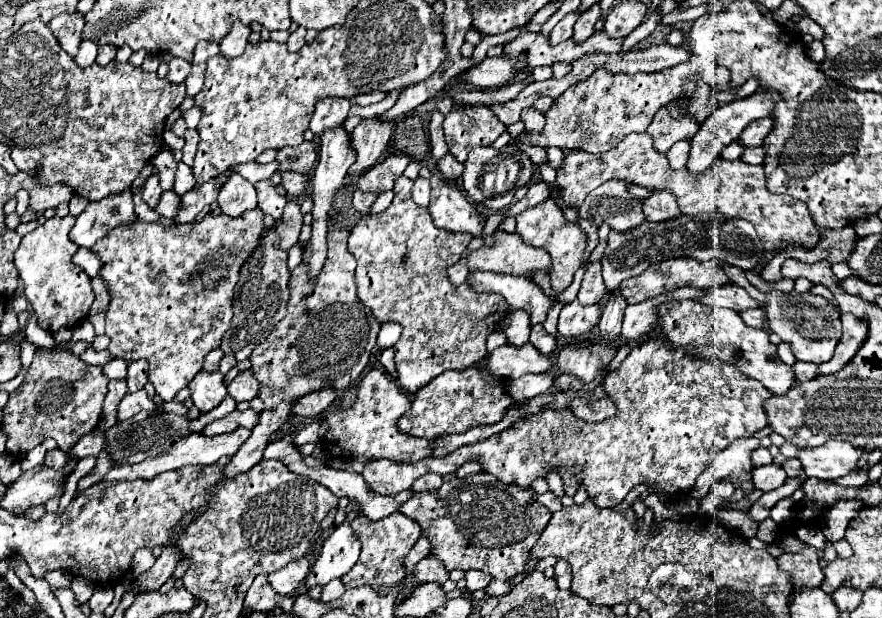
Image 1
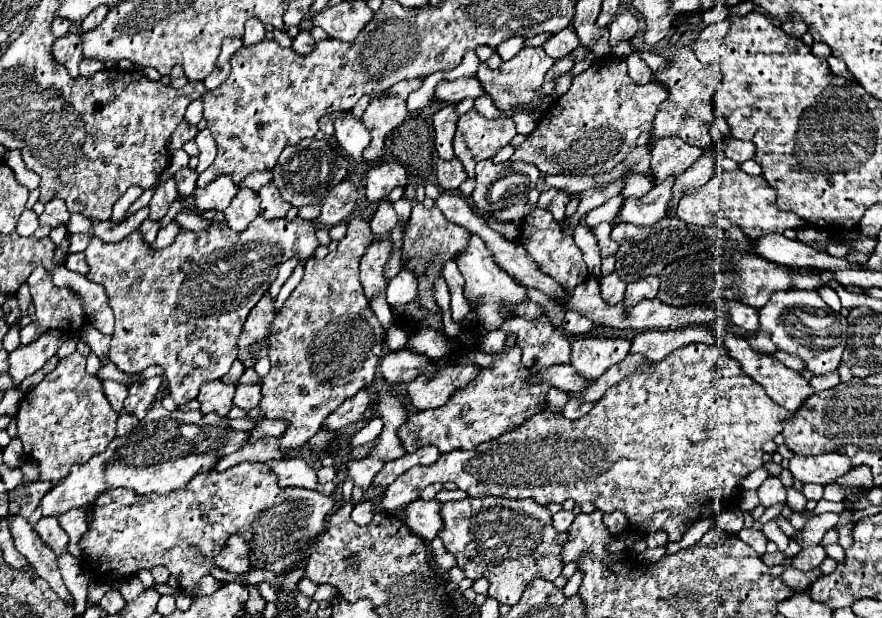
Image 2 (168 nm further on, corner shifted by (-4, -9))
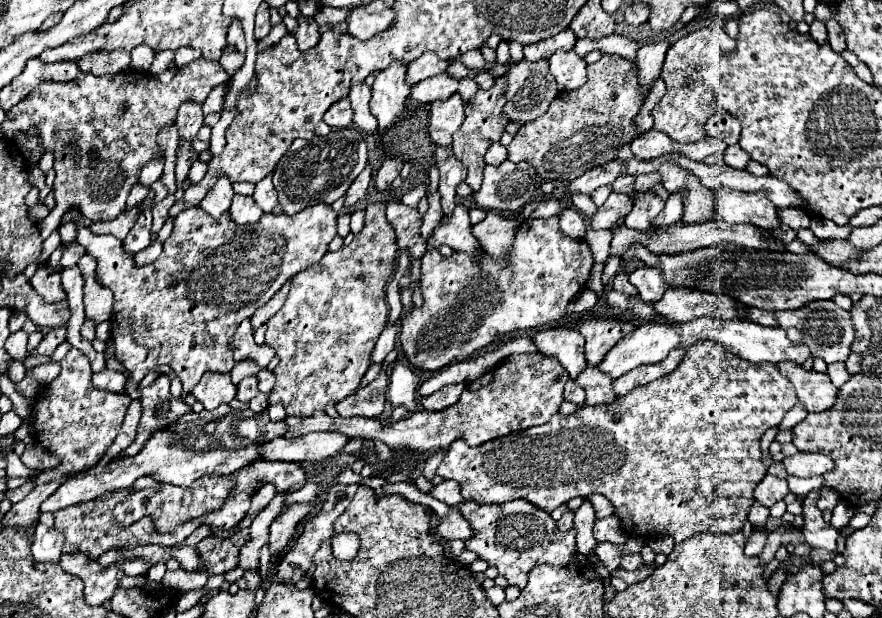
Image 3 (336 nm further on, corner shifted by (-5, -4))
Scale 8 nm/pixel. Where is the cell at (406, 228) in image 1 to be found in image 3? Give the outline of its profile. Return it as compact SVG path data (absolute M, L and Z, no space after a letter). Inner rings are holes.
M464 382L442 386L438 392L430 394L430 396L424 396L420 400L420 404L422 404L424 410L444 410L444 408L448 408L448 406L452 406L452 404L458 402L464 386L466 386Z

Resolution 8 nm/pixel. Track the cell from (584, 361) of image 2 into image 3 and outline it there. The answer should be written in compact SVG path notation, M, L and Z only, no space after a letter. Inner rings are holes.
M590 320L582 324L580 334L586 340L586 360L590 366L598 366L600 360L624 338L628 336L636 326L632 322L622 320Z

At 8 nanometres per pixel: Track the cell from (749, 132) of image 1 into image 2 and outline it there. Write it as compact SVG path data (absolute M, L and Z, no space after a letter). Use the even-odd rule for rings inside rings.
M729 139L727 147L725 147L725 157L733 159L737 165L741 165L747 159L753 159L753 155L755 155L755 145L751 145L747 141Z

